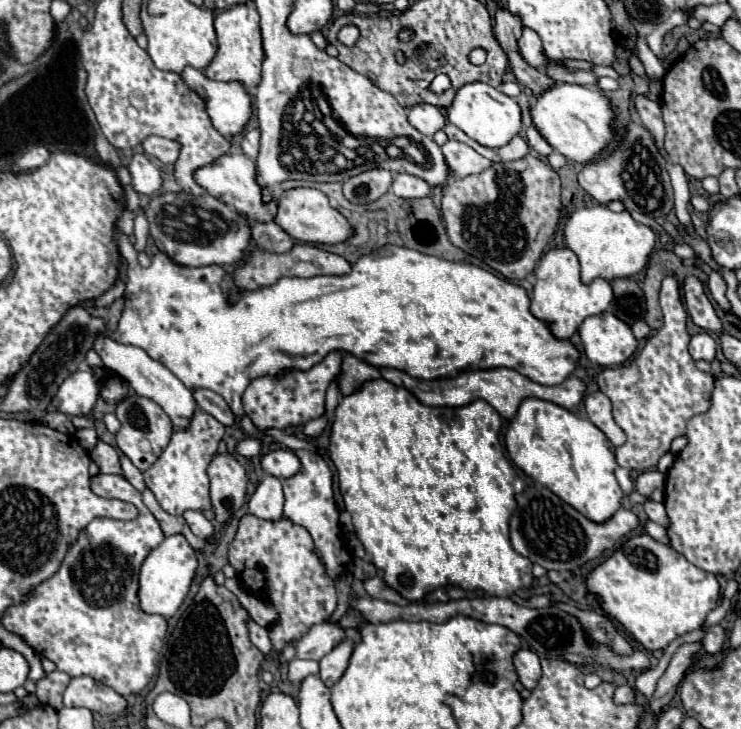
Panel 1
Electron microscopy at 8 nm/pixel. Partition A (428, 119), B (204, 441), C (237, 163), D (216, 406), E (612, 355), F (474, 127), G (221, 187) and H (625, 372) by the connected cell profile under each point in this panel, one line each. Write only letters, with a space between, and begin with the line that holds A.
A
B
C G
D
E
F
H

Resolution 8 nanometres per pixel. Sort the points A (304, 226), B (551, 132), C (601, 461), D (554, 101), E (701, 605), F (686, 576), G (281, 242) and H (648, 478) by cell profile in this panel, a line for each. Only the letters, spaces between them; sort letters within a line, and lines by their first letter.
A
B D
C
E F
G
H

